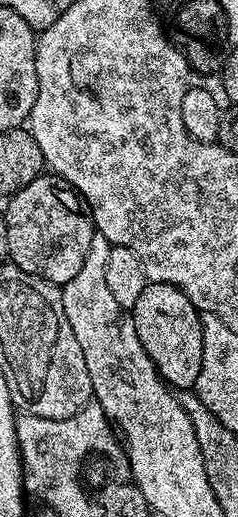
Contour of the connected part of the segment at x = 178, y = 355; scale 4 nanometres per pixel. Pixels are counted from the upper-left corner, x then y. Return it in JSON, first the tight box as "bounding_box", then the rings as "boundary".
{"bounding_box":[132,284,204,391],"boundary":[[[146,284],[140,291],[132,310],[136,335],[152,363],[158,368],[158,375],[175,391],[193,390],[200,375],[200,359],[204,355],[202,339],[202,318],[200,310],[175,285]]]}

